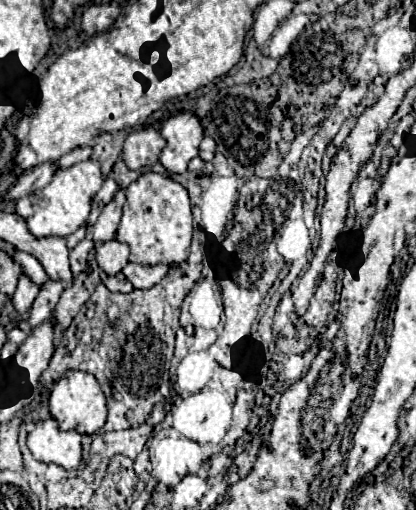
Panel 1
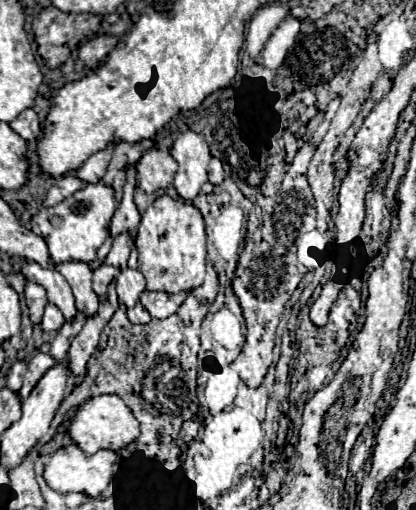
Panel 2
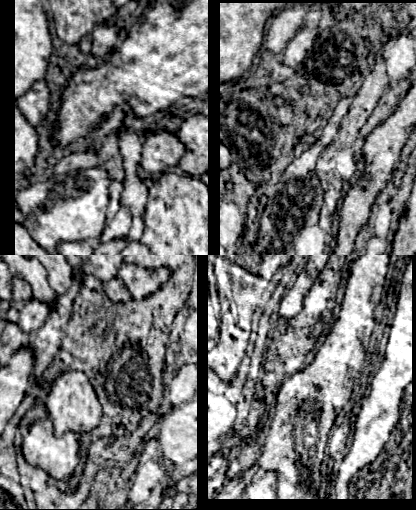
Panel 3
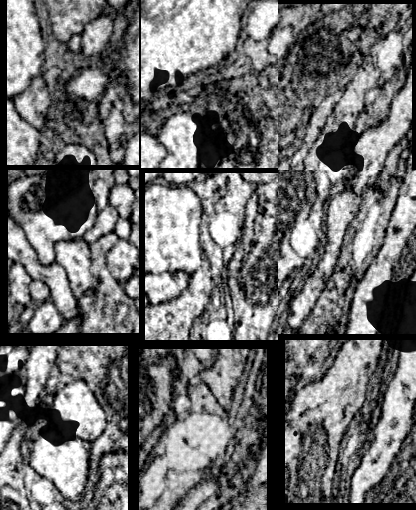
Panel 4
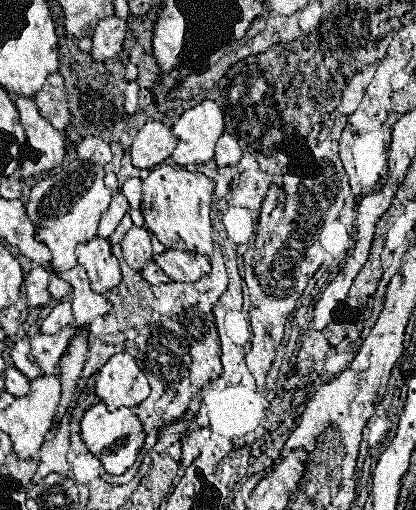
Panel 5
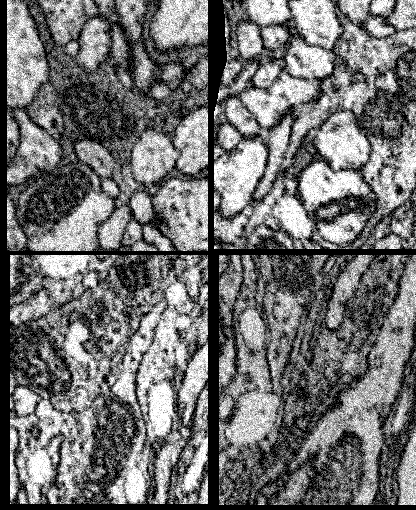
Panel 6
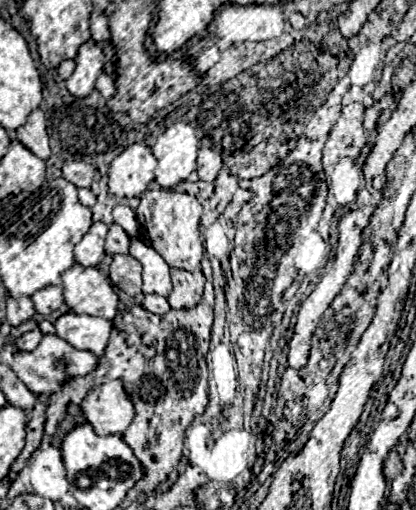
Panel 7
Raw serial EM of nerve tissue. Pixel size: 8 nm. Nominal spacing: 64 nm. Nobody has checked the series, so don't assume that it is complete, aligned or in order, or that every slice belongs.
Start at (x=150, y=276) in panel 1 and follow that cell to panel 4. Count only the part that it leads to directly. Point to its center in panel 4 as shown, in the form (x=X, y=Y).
(x=161, y=288)

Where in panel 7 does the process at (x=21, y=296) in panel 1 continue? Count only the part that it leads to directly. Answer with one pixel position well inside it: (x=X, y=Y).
(x=48, y=299)

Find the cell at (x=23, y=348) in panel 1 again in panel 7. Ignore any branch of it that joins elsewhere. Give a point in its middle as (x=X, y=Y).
(x=0, y=437)

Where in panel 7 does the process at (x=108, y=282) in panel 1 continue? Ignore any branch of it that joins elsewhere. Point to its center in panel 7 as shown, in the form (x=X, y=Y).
(x=153, y=303)

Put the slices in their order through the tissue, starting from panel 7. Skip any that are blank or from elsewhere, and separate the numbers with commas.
7, 6, 5, 4, 3, 2, 1

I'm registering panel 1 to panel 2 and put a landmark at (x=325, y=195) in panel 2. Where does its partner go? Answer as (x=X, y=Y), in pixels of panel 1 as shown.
(x=317, y=188)

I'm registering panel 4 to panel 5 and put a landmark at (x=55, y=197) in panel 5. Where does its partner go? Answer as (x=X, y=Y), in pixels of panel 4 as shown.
(x=31, y=196)

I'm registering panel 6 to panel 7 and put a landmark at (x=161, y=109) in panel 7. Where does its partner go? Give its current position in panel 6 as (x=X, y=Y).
(x=175, y=99)

